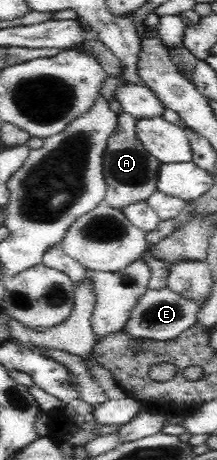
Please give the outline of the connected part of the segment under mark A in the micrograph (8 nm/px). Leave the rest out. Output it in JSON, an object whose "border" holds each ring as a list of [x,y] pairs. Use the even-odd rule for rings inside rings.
{"border":[[[128,113],[118,116],[116,131],[109,137],[104,152],[104,177],[108,186],[104,201],[113,209],[133,203],[147,202],[157,191],[157,177],[162,162],[155,158],[136,135],[136,118]]]}

